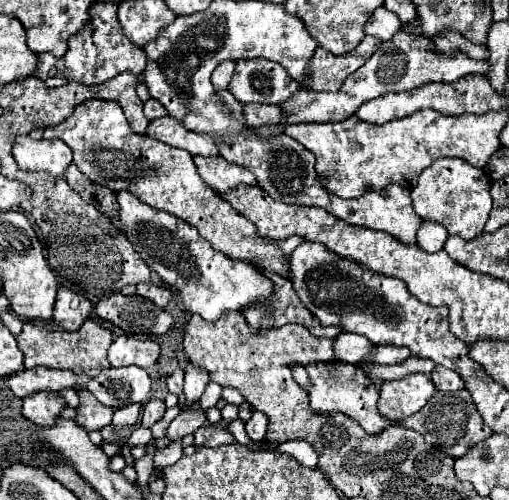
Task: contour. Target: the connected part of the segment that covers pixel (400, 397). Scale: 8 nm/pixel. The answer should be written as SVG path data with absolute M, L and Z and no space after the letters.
M410 374L402 380L384 382L380 388L378 410L392 422L404 422L426 406L434 392L436 388L426 374Z

